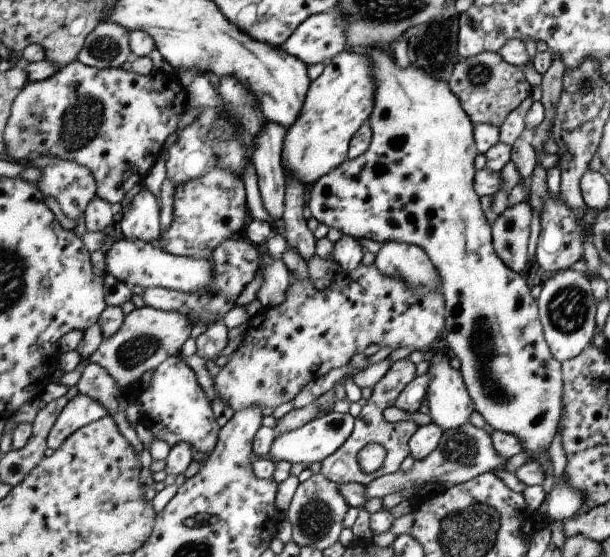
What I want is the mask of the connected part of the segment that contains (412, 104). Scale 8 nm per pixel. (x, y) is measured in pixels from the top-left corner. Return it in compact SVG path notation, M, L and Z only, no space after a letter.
M373 47L361 51L361 54L366 55L372 62L370 75L374 83L374 100L371 113L366 121L372 133L370 142L368 148L360 156L354 157L352 160L343 160L343 163L340 163L329 173L322 175L309 187L307 207L309 207L311 217L316 219L318 223L327 225L327 227L333 227L333 229L341 231L342 235L351 236L356 240L362 237L383 244L385 242L403 242L420 247L425 252L425 255L427 255L429 261L432 261L440 277L440 294L444 301L444 327L442 334L448 345L448 354L457 357L457 361L459 361L458 370L461 372L465 389L471 398L474 410L494 430L499 430L516 437L522 445L522 451L528 453L531 460L539 462L541 469L543 469L543 465L549 459L547 448L549 447L549 443L551 443L551 439L553 439L553 435L558 431L558 419L562 413L560 362L551 355L548 345L545 343L538 318L536 301L531 298L529 294L530 289L527 288L525 280L517 272L511 271L494 252L491 243L490 225L479 208L479 196L475 193L472 186L476 172L473 162L474 157L477 155L472 138L473 123L469 119L469 116L461 109L458 97L449 91L449 86L443 80L431 77L425 71L421 71L417 67L411 67L411 65L407 67L398 66L393 61L391 55L382 47Z

